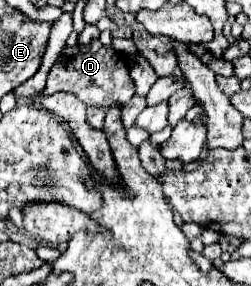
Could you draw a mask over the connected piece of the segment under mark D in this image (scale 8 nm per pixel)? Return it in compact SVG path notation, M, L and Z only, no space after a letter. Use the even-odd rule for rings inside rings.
M90 41L90 45L76 45L72 49L64 47L60 59L52 65L44 93L50 95L58 91L74 93L80 101L84 101L88 107L88 125L94 129L102 129L108 107L114 103L130 101L130 97L136 93L136 87L130 77L128 57L110 47L104 47L100 41Z

